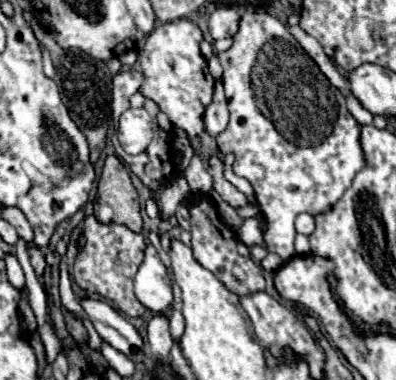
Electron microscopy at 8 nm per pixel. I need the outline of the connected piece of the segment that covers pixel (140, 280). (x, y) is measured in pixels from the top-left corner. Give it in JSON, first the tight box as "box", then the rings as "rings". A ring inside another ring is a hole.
{"box":[134,243,174,313],"rings":[[[148,243],[146,247],[146,257],[136,273],[134,281],[134,291],[138,301],[150,309],[152,313],[166,313],[168,307],[174,303],[174,289],[172,289],[172,279],[168,275],[166,265],[162,263],[158,251],[154,245]]]}

